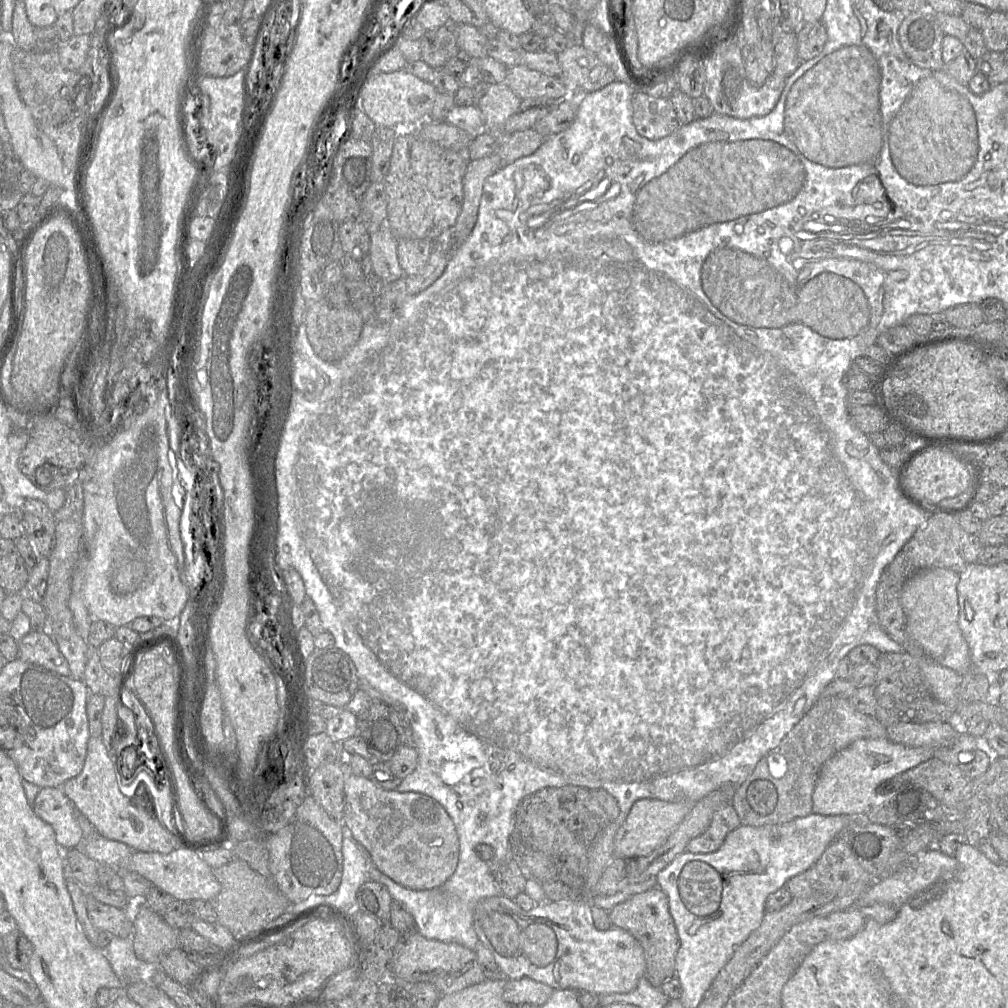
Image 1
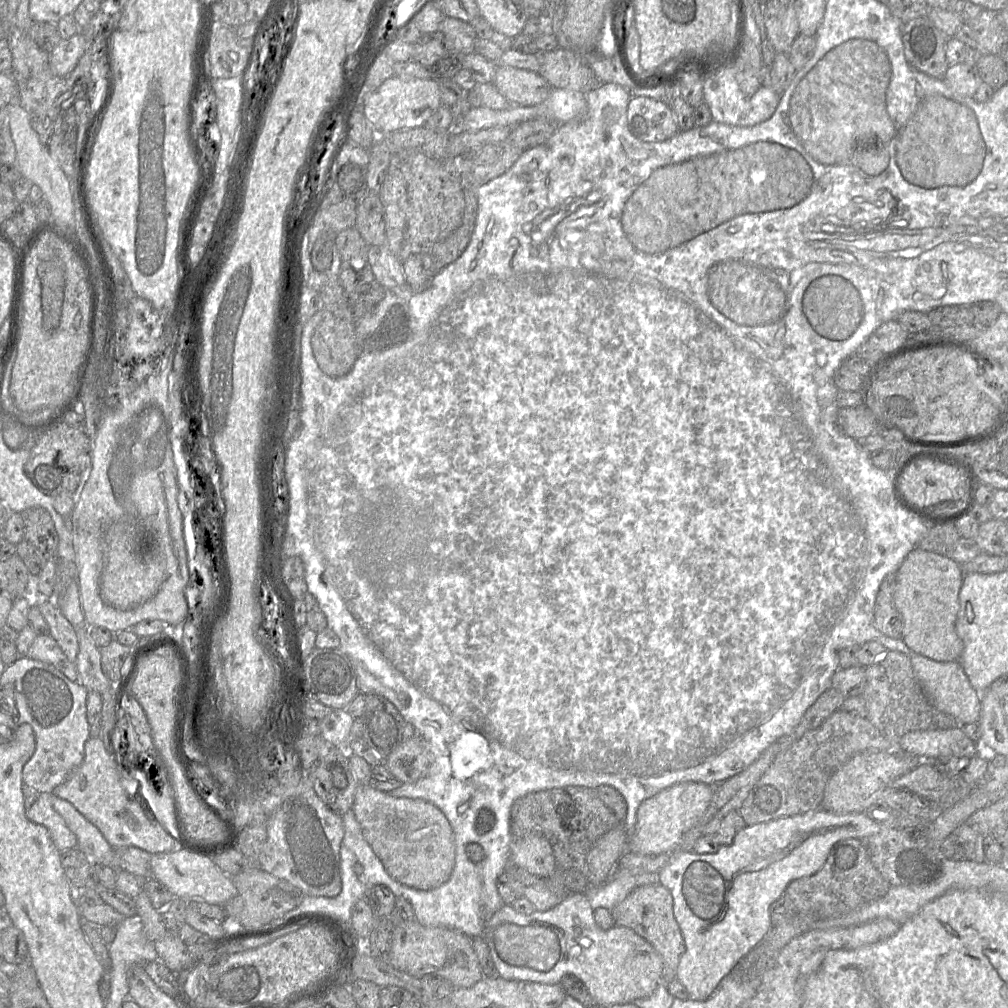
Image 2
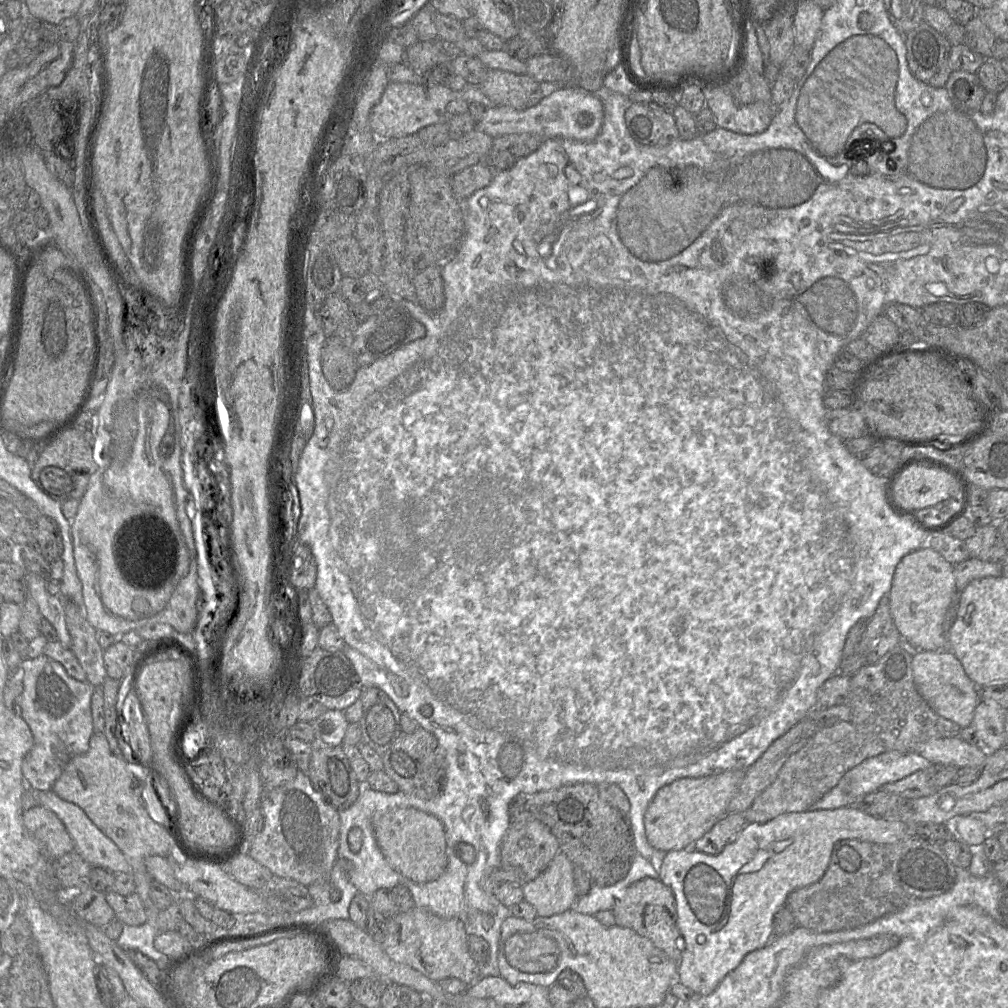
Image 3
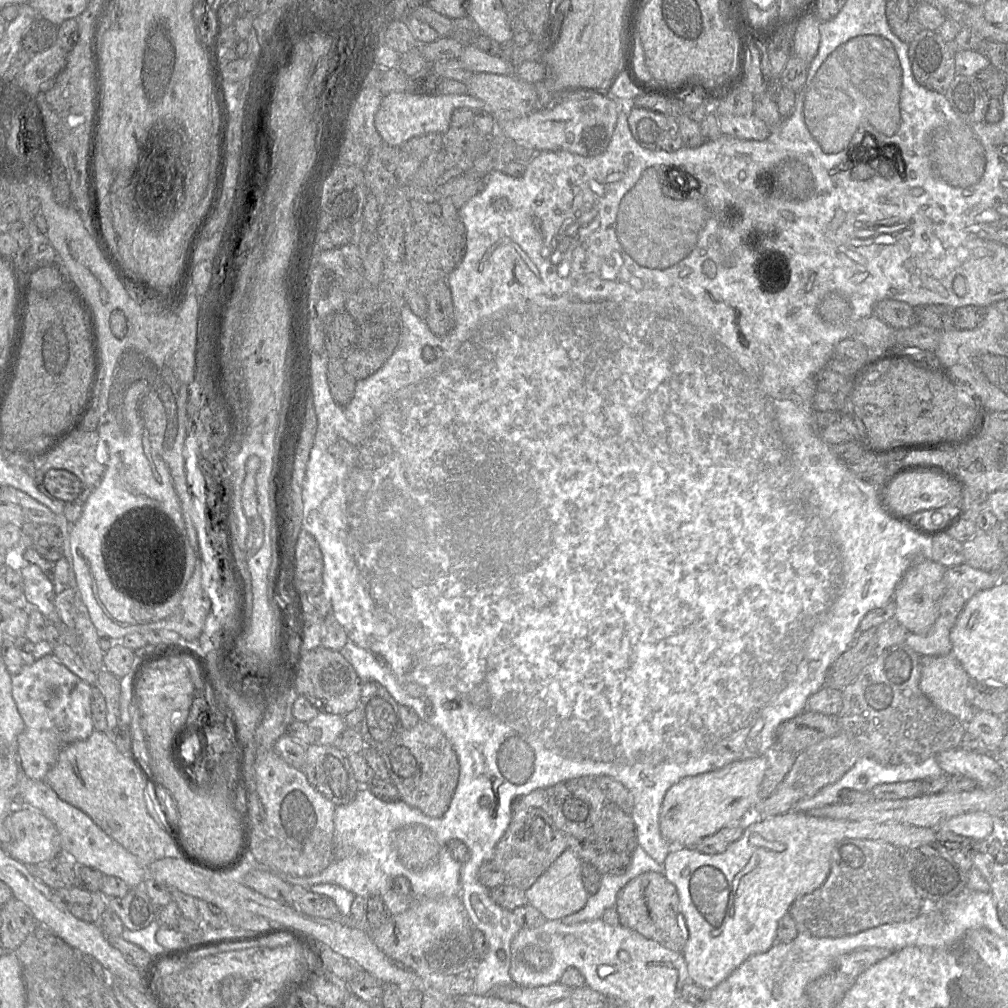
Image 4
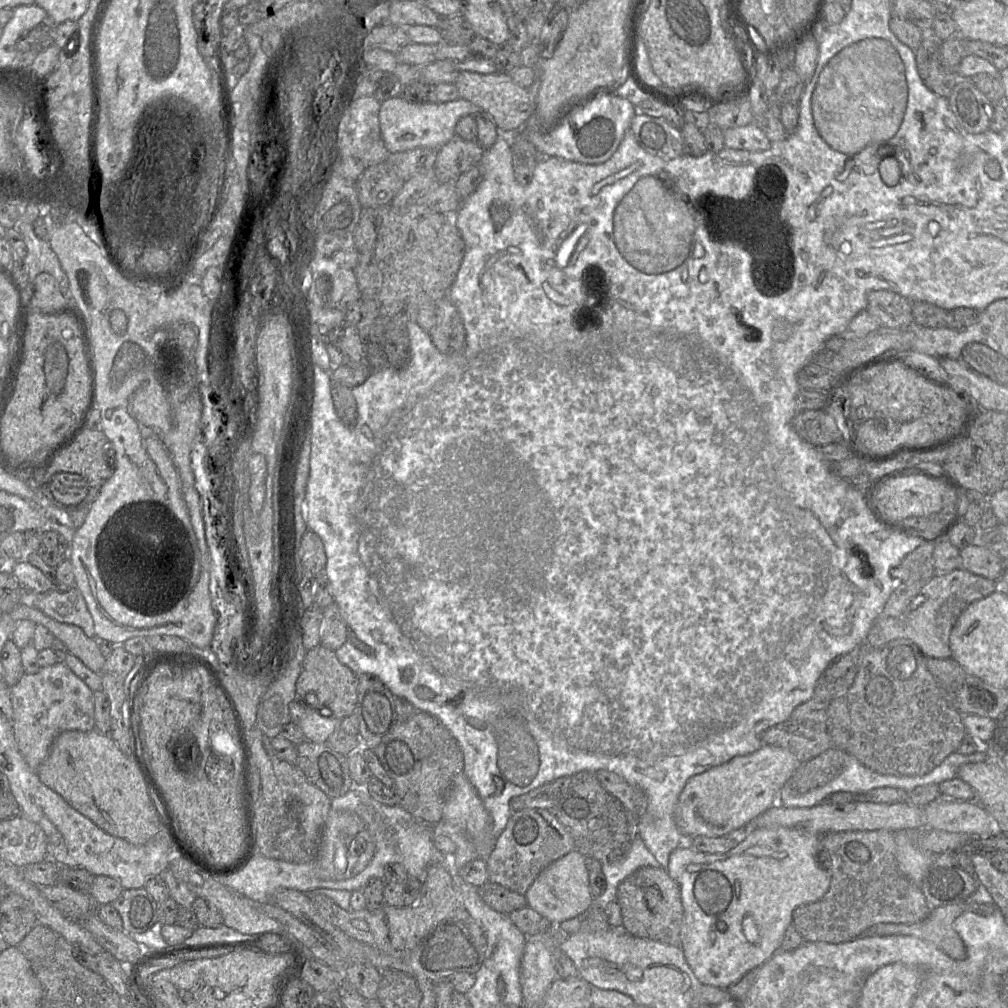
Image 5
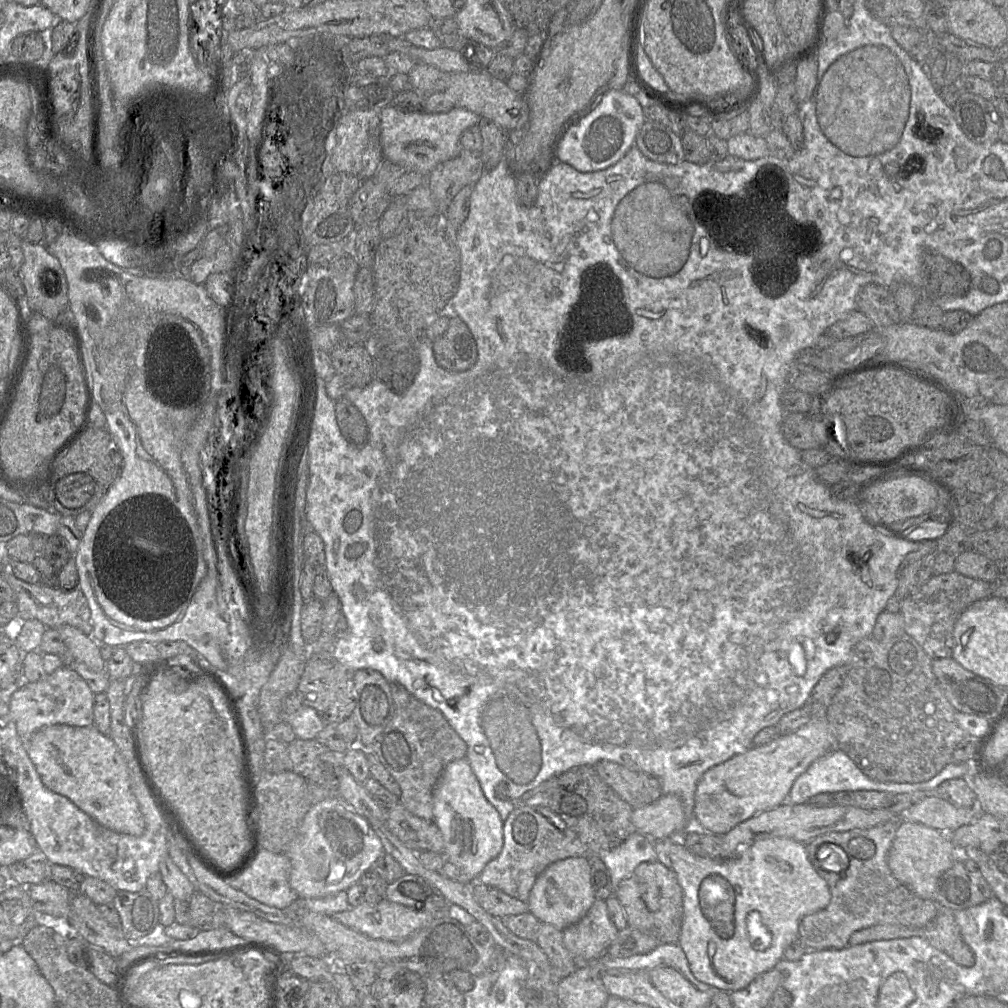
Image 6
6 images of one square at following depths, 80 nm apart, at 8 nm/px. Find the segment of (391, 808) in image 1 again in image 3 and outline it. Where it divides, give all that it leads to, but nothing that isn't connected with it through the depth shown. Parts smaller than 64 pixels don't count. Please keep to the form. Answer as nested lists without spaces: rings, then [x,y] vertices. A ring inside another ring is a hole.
[[[412,807],[398,808],[386,813],[374,813],[372,825],[385,860],[403,877],[415,883],[428,883],[438,879],[446,870],[445,831],[436,817]]]

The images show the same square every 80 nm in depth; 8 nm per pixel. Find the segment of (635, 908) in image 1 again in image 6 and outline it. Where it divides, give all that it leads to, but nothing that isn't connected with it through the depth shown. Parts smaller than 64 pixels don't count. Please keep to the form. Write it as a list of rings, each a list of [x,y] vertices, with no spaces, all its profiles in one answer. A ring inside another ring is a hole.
[[[659,861],[640,863],[620,882],[615,896],[625,912],[627,926],[655,937],[661,944],[678,943],[683,923],[683,890],[671,868]]]

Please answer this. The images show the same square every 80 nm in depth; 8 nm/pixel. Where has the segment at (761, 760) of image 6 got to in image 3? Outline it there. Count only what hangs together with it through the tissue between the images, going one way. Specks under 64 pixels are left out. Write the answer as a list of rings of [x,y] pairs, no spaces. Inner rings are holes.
[[[730,770],[716,775],[683,778],[659,789],[650,802],[645,815],[644,826],[648,843],[661,854],[692,848],[695,842],[709,832],[713,826],[727,815],[727,807],[744,777],[743,770]]]

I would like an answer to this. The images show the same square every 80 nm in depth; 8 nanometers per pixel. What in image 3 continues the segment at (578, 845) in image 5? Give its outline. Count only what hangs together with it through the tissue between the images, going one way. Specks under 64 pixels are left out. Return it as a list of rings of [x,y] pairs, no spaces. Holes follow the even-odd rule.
[[[575,783],[517,795],[510,805],[510,826],[534,818],[549,828],[559,843],[559,852],[584,870],[593,885],[612,885],[627,875],[636,853],[628,815],[604,801],[596,784]]]

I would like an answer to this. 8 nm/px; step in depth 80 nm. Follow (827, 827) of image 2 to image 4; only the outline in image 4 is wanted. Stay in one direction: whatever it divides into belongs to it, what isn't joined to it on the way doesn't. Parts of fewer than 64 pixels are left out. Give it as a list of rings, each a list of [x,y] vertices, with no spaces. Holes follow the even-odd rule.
[[[788,811],[774,817],[748,820],[740,838],[719,854],[704,854],[695,847],[672,847],[662,872],[675,885],[679,896],[683,931],[687,931],[682,954],[687,964],[689,981],[712,990],[749,957],[767,952],[777,942],[778,921],[789,912],[792,903],[826,881],[831,852],[840,841],[847,838],[883,840],[900,849],[915,849],[935,844],[936,834],[936,828],[871,820],[837,820]]]

